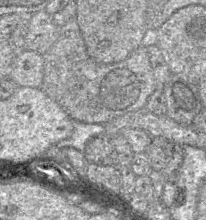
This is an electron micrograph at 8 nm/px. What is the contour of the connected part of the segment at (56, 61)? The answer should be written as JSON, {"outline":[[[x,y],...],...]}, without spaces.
{"outline":[[[76,17],[60,27],[57,41],[42,56],[44,60],[44,74],[40,88],[58,103],[72,120],[92,124],[105,124],[116,117],[145,108],[149,96],[156,89],[156,79],[144,47],[137,47],[125,60],[118,63],[96,63],[87,53]]]}

